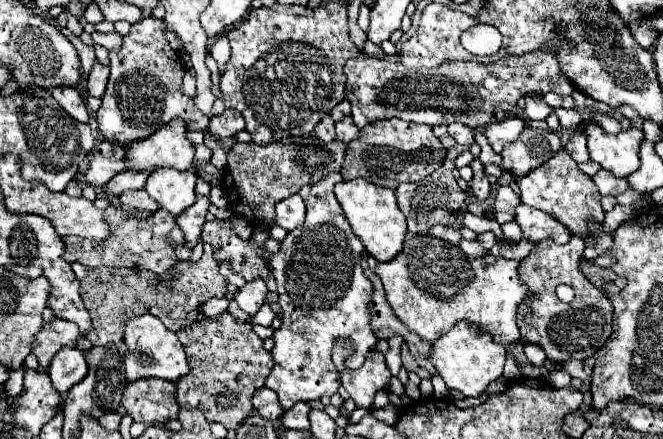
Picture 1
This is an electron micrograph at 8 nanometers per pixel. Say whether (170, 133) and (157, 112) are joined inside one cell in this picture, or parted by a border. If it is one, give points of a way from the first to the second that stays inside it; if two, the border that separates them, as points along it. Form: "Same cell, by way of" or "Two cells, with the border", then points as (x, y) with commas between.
Two cells, with the border (126, 147), (129, 147), (133, 142), (152, 136), (157, 130), (160, 130), (165, 124), (169, 124), (176, 117), (183, 118), (190, 131)

